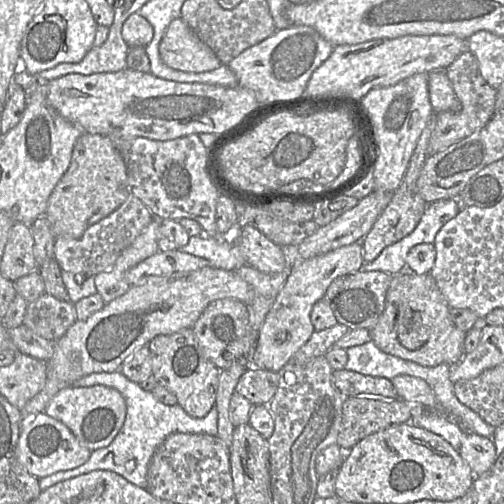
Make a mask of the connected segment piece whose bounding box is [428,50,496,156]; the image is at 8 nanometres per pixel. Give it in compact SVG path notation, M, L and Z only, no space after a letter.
M469 50L461 53L446 69L457 98L462 103L458 113L449 111L435 113L435 128L431 135L428 156L436 154L452 144L472 135L487 124L495 113L496 89L482 77L476 57Z

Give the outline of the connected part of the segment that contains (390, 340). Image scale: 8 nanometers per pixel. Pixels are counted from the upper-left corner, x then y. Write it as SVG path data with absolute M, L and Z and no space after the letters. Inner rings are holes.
M404 270L394 275L386 293L385 308L377 322L369 329L371 340L383 352L413 361L422 366L440 364L454 365L464 356L464 340L467 332L459 329L450 316L450 307L439 290L435 279L430 273L416 274Z

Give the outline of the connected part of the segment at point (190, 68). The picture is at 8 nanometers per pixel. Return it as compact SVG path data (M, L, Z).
M181 18L168 25L159 53L168 67L188 73L208 72L222 65L214 51Z

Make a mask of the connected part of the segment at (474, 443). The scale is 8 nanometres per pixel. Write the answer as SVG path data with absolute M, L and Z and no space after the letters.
M466 432L458 452L475 476L486 472L498 457L492 439L473 432Z

